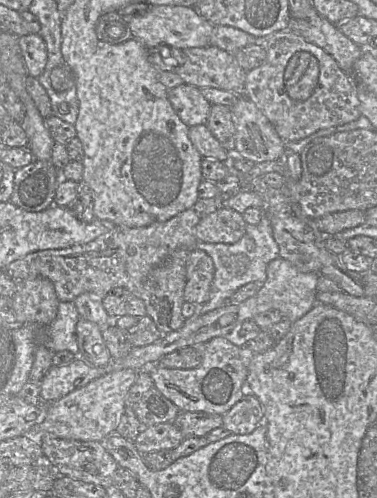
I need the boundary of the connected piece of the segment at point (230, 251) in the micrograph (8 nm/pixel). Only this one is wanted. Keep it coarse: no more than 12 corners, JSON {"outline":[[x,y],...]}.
{"outline":[[267,213],[234,244],[198,241],[214,265],[204,314],[248,283],[280,257]]}

